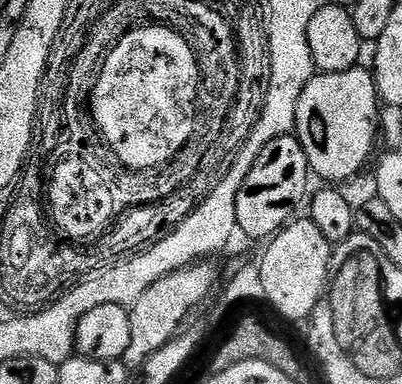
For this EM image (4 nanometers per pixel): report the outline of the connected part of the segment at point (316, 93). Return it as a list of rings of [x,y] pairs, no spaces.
[[[359,65],[348,69],[344,73],[318,73],[300,93],[300,101],[296,105],[296,138],[308,157],[308,165],[315,176],[318,175],[330,185],[342,185],[345,179],[358,175],[370,150],[374,147],[374,138],[378,135],[378,107],[380,100],[378,90],[374,84],[374,76],[365,66]]]

